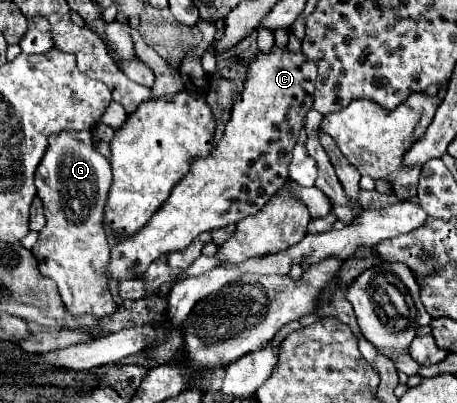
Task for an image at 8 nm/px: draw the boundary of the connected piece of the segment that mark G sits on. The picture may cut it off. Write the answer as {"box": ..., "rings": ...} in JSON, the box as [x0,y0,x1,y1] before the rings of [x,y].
{"box":[31,131,117,317],"rings":[[[61,131],[49,137],[49,147],[35,171],[37,197],[43,201],[47,223],[39,231],[39,241],[31,251],[39,263],[39,271],[57,283],[63,303],[73,315],[107,317],[117,311],[105,277],[109,241],[103,229],[103,207],[109,185],[109,161],[95,149],[89,131]]]}

